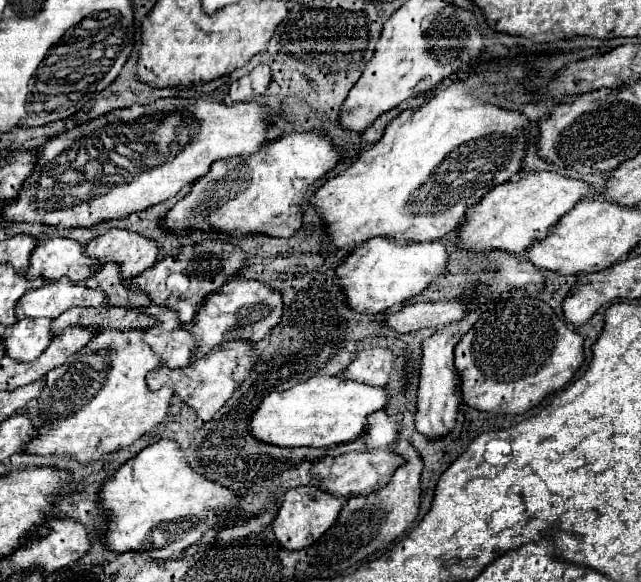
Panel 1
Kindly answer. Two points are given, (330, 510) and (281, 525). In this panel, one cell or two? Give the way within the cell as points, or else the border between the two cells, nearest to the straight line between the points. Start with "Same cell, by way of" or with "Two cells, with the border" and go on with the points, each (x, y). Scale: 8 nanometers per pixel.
Same cell, by way of (306, 513)

